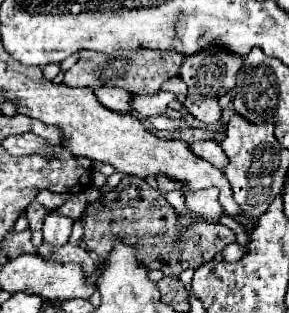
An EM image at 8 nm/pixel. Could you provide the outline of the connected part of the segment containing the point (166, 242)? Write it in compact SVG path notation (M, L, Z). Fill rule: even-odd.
M122 177L122 181L106 195L102 195L98 201L86 205L84 213L78 219L84 229L82 241L86 243L88 251L94 251L100 259L106 259L108 249L112 247L112 241L124 241L140 249L140 259L148 269L160 269L164 275L180 275L184 269L198 269L202 263L212 261L216 253L220 253L228 243L234 243L234 231L224 225L210 225L210 223L196 223L192 227L182 227L180 217L176 209L160 197L156 189L152 189L146 181L140 181L138 177Z

